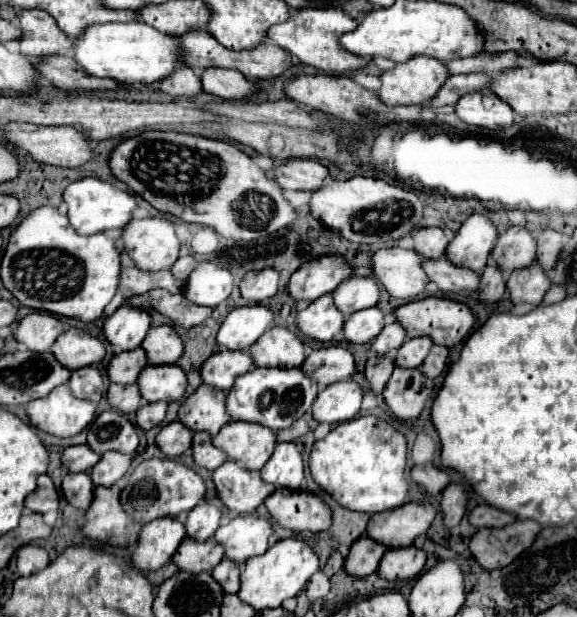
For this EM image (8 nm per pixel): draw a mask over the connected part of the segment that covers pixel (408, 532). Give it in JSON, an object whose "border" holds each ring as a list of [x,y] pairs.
{"border":[[[412,500],[400,508],[380,512],[370,518],[366,532],[374,536],[374,540],[380,540],[382,544],[388,544],[390,548],[400,548],[400,546],[410,546],[420,534],[426,534],[428,528],[432,526],[436,518],[436,508],[428,500]]]}

